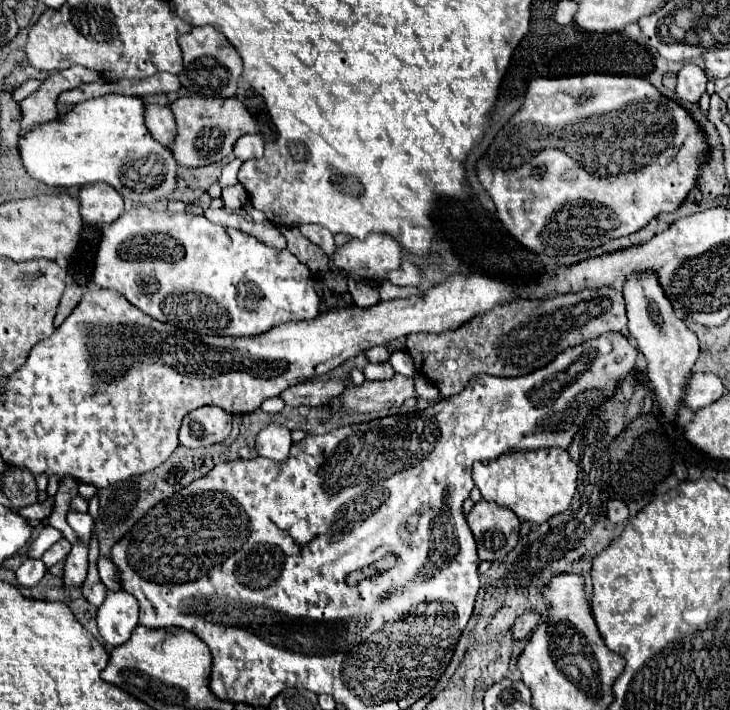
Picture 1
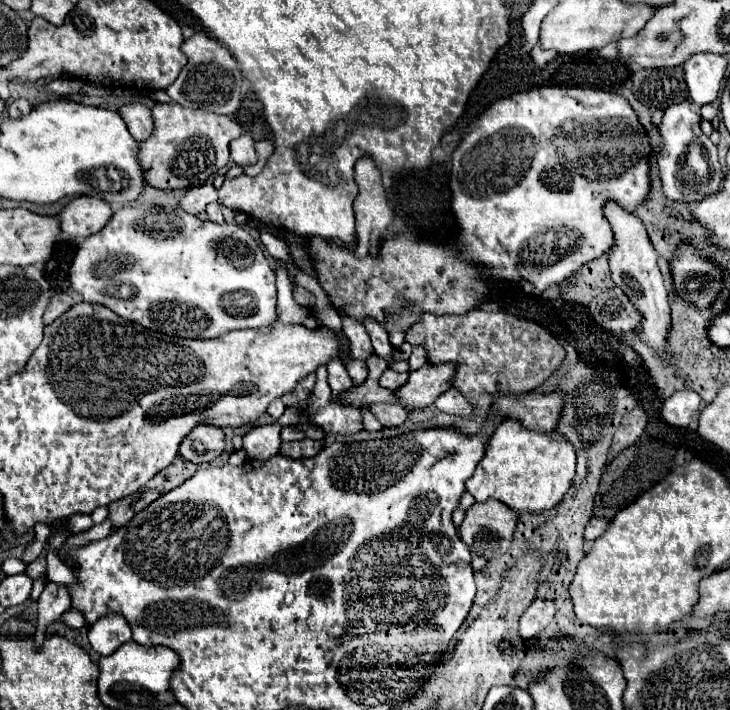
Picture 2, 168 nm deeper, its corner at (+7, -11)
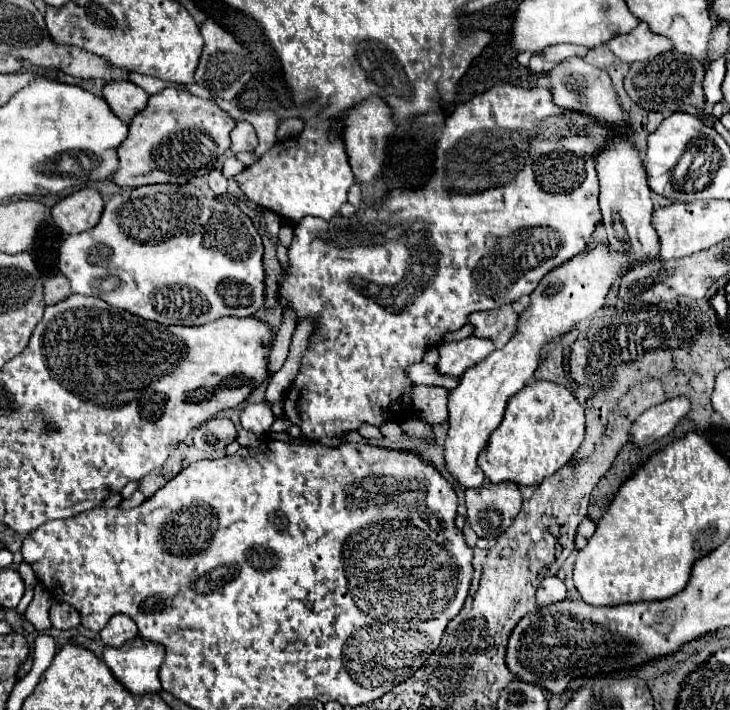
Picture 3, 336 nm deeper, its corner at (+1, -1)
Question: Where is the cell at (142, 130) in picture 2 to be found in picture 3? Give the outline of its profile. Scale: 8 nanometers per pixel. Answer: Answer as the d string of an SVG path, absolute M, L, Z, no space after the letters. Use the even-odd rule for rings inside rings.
M108 82L108 84L104 84L102 98L108 102L110 110L126 124L148 102L148 94L132 82Z

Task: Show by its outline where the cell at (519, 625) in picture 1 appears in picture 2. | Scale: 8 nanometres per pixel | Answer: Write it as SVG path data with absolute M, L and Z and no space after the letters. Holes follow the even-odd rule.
M534 600L520 618L520 636L524 640L542 632L554 618L554 604L550 600Z

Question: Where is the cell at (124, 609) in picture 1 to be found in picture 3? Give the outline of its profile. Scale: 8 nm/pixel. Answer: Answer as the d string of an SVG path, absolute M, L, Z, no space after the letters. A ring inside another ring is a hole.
M116 614L114 618L110 618L110 622L104 626L104 630L100 632L102 636L102 642L106 646L114 646L114 648L120 648L124 642L132 640L138 636L138 628L134 624L132 618L128 618L126 614Z

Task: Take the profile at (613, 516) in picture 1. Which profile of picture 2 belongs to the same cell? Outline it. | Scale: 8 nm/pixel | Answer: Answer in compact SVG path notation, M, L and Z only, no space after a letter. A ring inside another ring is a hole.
M592 518L590 524L588 524L588 530L584 532L586 540L596 540L598 536L602 536L610 526L610 520L608 518Z

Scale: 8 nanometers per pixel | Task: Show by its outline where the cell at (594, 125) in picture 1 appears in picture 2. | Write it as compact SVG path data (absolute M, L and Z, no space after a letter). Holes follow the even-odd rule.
M554 86L532 88L496 100L452 154L450 190L460 226L458 250L418 242L412 230L382 242L380 258L356 258L352 250L328 240L308 238L318 282L340 314L350 314L358 320L374 316L384 324L394 348L404 342L404 330L420 320L420 312L464 314L484 302L492 290L490 284L480 282L484 272L488 278L516 282L526 292L540 294L614 248L614 232L604 216L604 206L612 200L634 214L648 200L652 188L650 154L650 138L630 102L620 94Z

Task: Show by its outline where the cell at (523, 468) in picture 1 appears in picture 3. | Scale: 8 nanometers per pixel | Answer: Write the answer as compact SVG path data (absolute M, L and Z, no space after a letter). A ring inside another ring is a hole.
M534 380L516 392L502 424L490 436L488 448L480 454L480 466L490 482L516 482L520 486L538 486L546 476L562 468L584 440L584 410L576 396L562 384Z

